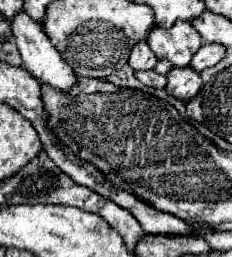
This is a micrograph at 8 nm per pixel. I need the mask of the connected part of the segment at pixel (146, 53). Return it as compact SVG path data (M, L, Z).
M140 41L140 43L134 47L134 51L132 51L132 55L130 55L130 61L128 61L128 65L130 65L134 71L150 71L150 69L156 67L156 63L158 63L158 59L156 59L156 55L152 53L152 49L148 47L146 41Z

